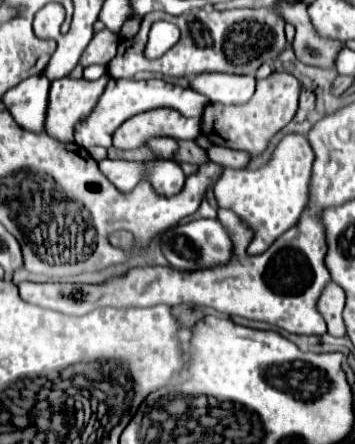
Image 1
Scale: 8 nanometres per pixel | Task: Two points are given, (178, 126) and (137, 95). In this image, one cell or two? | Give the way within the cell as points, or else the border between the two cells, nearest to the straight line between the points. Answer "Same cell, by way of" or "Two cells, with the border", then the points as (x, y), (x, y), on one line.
Two cells, with the border (113, 145), (114, 131), (124, 121), (131, 119), (133, 116), (150, 109), (159, 108), (170, 108), (179, 111)

